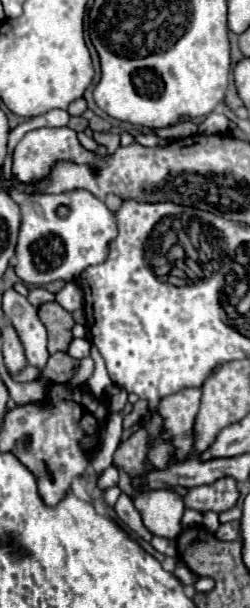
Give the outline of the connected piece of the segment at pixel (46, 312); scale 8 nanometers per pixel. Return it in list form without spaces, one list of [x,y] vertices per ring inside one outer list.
[[[45,302],[39,306],[39,320],[47,328],[49,334],[49,354],[55,354],[59,350],[67,350],[73,340],[73,316],[61,308],[57,302]]]

